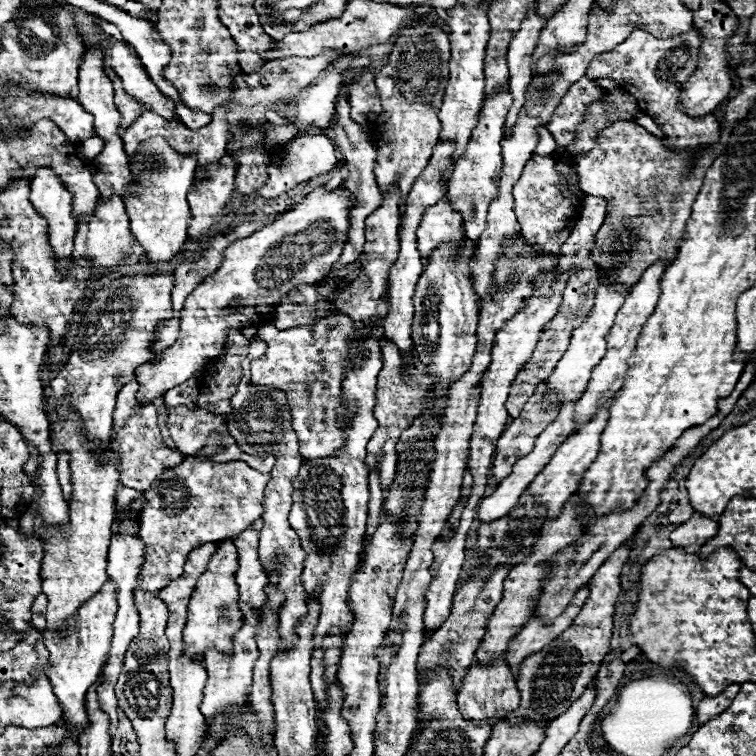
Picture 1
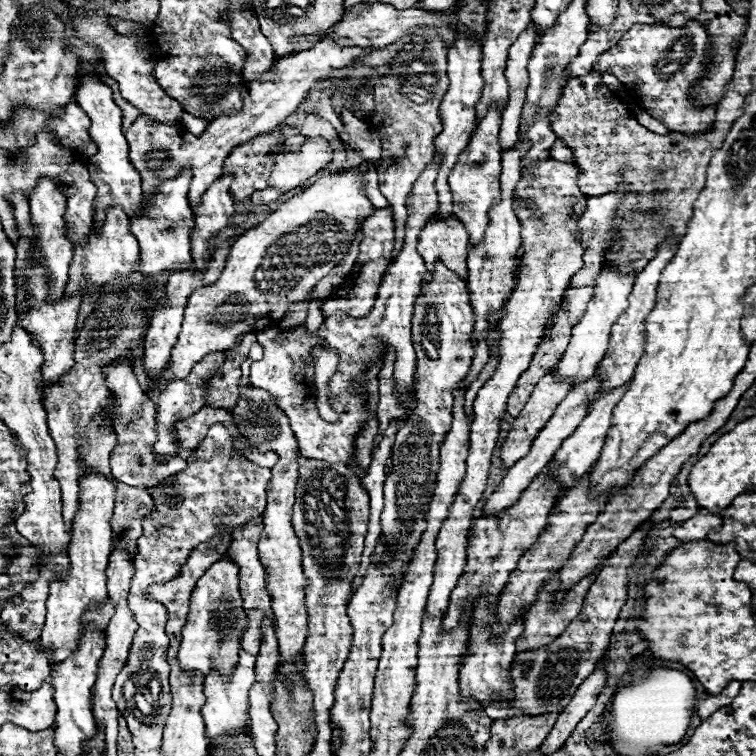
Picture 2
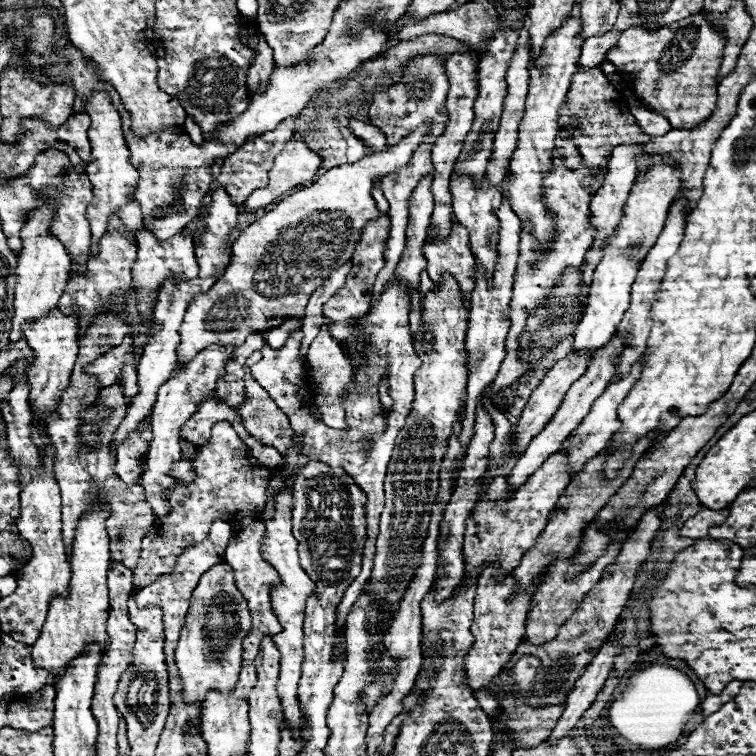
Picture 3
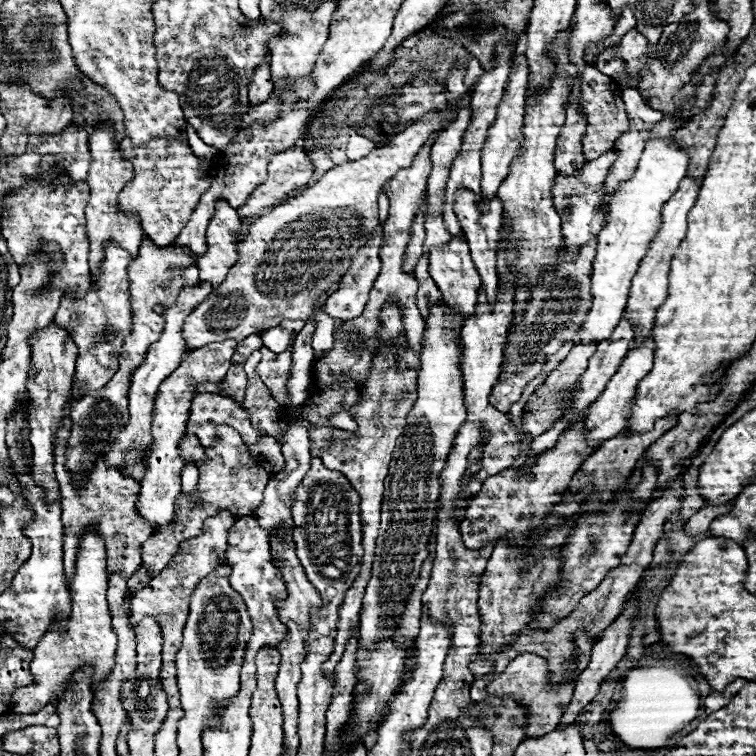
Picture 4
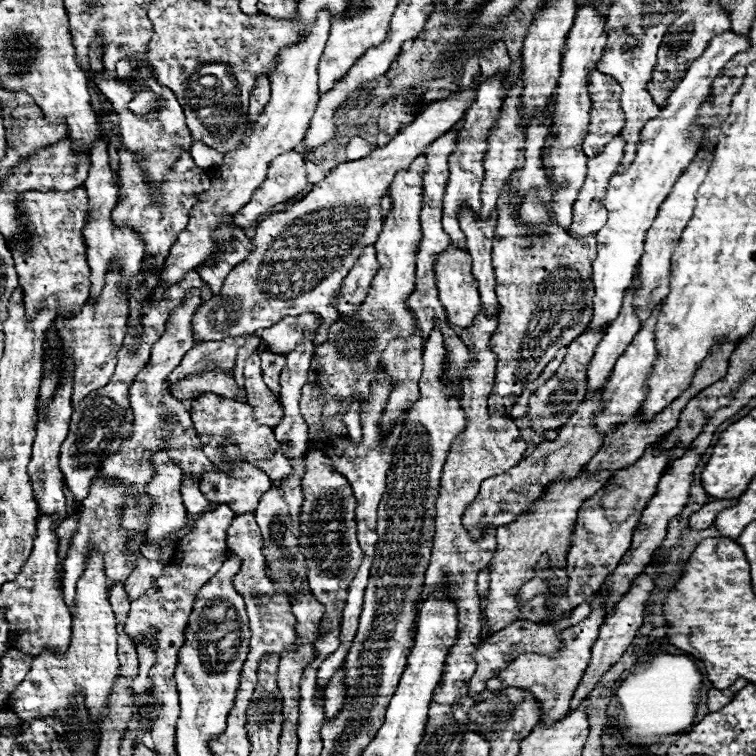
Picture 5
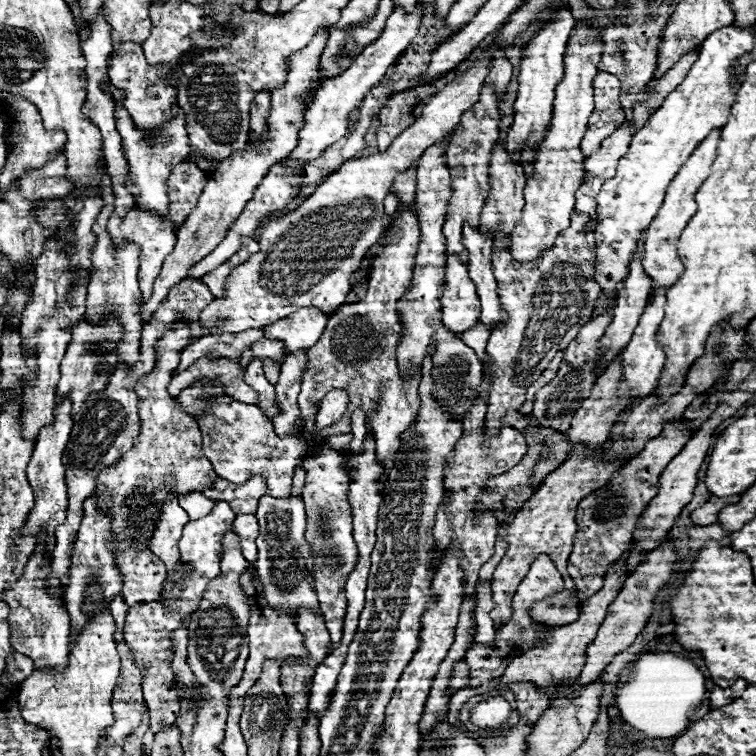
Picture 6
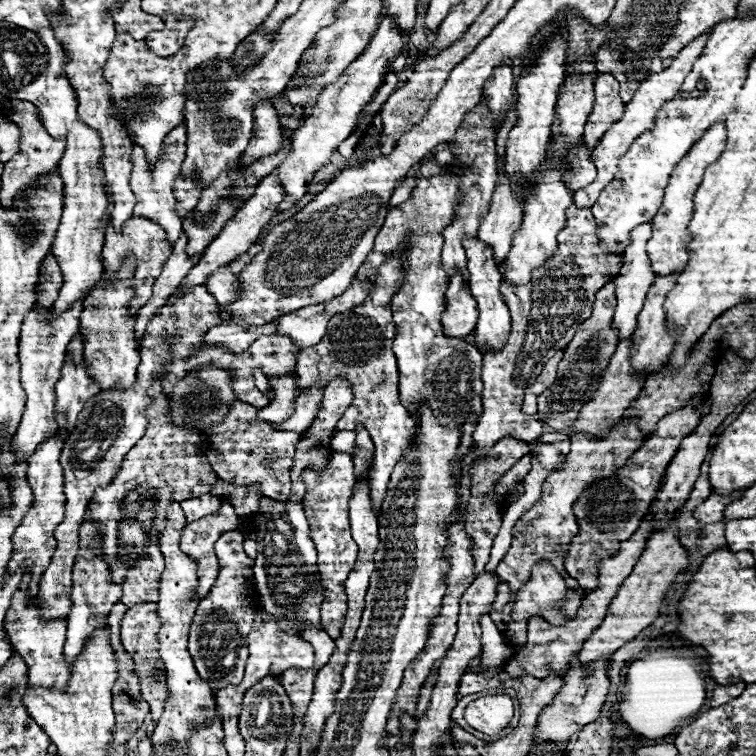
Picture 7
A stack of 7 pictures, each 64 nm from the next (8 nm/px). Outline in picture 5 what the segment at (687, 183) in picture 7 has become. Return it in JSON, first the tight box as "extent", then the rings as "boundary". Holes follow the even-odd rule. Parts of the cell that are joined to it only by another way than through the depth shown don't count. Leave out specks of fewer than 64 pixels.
{"extent":[634,150,714,322],"boundary":[[[700,150],[696,154],[692,164],[684,170],[680,180],[674,184],[670,196],[660,206],[660,212],[658,212],[652,228],[646,234],[644,256],[638,264],[638,286],[636,286],[636,296],[634,296],[634,310],[636,310],[636,316],[640,318],[640,322],[648,320],[648,316],[652,316],[652,308],[656,308],[656,304],[662,304],[664,298],[668,296],[672,254],[674,254],[674,248],[676,248],[676,244],[678,244],[678,240],[680,240],[680,236],[682,236],[682,232],[692,216],[694,204],[696,204],[696,192],[708,174],[712,156],[714,156],[712,150]]]}

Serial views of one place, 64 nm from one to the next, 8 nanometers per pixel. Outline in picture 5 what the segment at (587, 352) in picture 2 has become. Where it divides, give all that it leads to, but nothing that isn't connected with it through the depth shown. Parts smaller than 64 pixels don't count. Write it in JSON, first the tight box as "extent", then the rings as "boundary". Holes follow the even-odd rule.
{"extent":[586,32,750,332],"boundary":[[[724,32],[712,38],[706,52],[686,70],[684,80],[670,94],[668,106],[660,110],[658,118],[646,122],[646,126],[642,128],[638,152],[630,168],[624,174],[610,178],[608,188],[602,196],[602,204],[608,210],[608,222],[596,234],[598,256],[592,262],[592,268],[594,268],[592,282],[594,282],[596,296],[594,296],[592,320],[586,330],[606,332],[608,324],[612,324],[612,320],[618,316],[624,302],[624,292],[630,288],[634,270],[640,262],[640,256],[644,254],[646,232],[652,226],[654,218],[658,216],[660,204],[668,198],[672,184],[676,184],[684,168],[688,168],[688,164],[696,156],[696,150],[702,142],[704,128],[694,124],[698,110],[712,94],[712,82],[718,76],[718,72],[726,66],[726,62],[734,54],[748,48],[750,48],[748,36],[740,36],[734,32]]]}

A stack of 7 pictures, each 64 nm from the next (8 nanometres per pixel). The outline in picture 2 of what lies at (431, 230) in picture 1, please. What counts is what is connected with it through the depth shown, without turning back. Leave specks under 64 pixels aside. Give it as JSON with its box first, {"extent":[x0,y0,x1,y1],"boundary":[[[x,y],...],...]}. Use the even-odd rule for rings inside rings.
{"extent":[418,214,468,278],"boundary":[[[432,214],[428,218],[428,224],[420,230],[418,252],[426,260],[428,272],[434,270],[436,260],[442,260],[460,278],[468,276],[468,234],[464,224],[460,224],[460,220],[454,214],[444,218]]]}

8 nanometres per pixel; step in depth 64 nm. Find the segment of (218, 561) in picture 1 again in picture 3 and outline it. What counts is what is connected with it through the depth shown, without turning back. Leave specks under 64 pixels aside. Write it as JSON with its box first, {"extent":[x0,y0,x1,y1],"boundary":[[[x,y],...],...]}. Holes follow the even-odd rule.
{"extent":[176,562,250,704],"boundary":[[[222,562],[204,572],[192,592],[190,612],[176,648],[176,666],[180,668],[188,704],[202,702],[208,690],[230,692],[234,688],[242,664],[242,640],[250,632],[250,626],[250,612],[236,588],[234,570]]]}

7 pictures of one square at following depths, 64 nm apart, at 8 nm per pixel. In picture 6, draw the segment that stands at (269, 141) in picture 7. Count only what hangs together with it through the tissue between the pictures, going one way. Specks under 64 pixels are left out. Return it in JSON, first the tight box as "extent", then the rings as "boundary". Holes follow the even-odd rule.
{"extent":[250,92,270,138],"boundary":[[[258,92],[250,108],[250,136],[260,138],[266,132],[266,116],[270,110],[270,92]]]}

